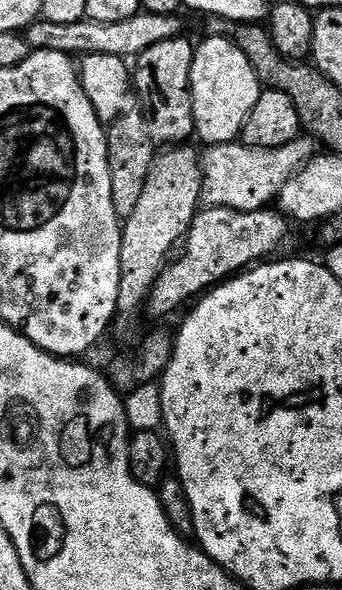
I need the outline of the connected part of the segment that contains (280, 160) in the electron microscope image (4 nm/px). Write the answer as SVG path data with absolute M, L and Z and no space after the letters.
M307 136L295 138L282 148L254 148L239 141L208 146L202 154L203 205L231 210L262 210L271 207L279 199L288 181L313 160L317 153L315 150L318 150L317 143Z

